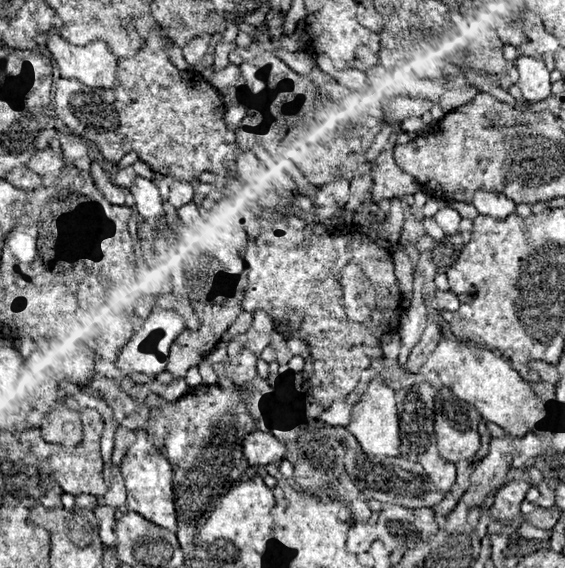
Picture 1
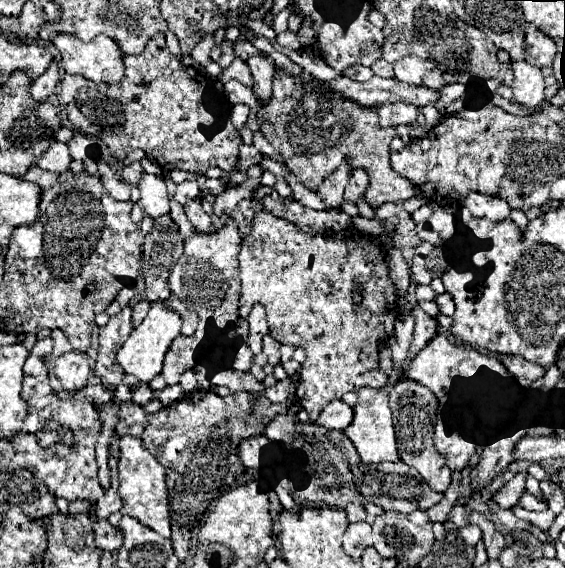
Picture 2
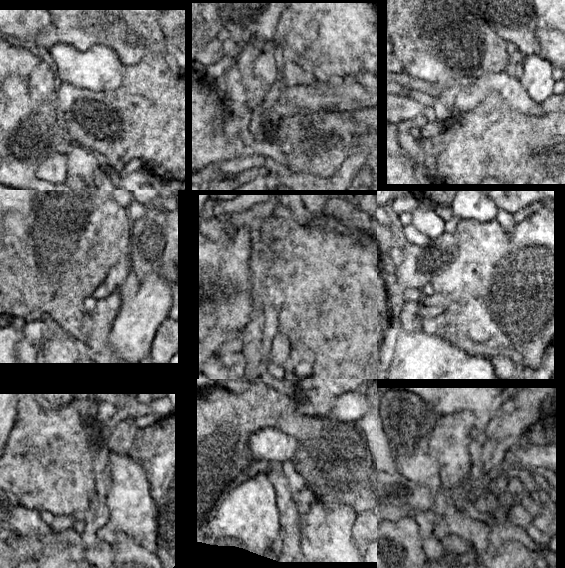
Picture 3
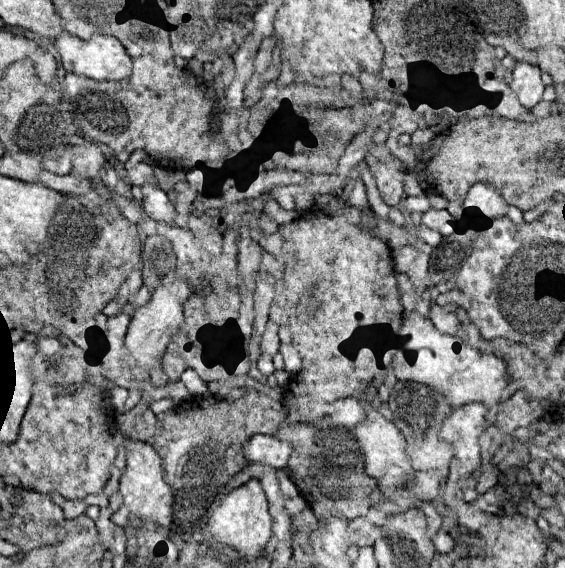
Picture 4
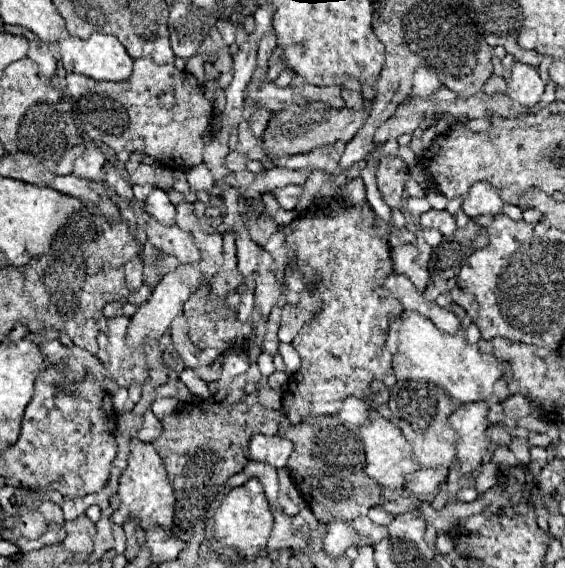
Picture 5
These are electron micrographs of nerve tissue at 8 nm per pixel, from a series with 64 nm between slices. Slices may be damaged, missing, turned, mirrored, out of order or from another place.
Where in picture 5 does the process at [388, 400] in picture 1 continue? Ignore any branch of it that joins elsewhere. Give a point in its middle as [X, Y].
[390, 457]

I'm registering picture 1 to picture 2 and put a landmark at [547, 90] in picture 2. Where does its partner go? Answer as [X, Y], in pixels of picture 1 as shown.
[552, 86]

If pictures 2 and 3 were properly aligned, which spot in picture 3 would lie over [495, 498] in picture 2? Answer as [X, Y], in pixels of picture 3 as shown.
[486, 506]

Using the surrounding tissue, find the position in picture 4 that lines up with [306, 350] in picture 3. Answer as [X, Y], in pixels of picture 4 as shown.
[295, 345]

